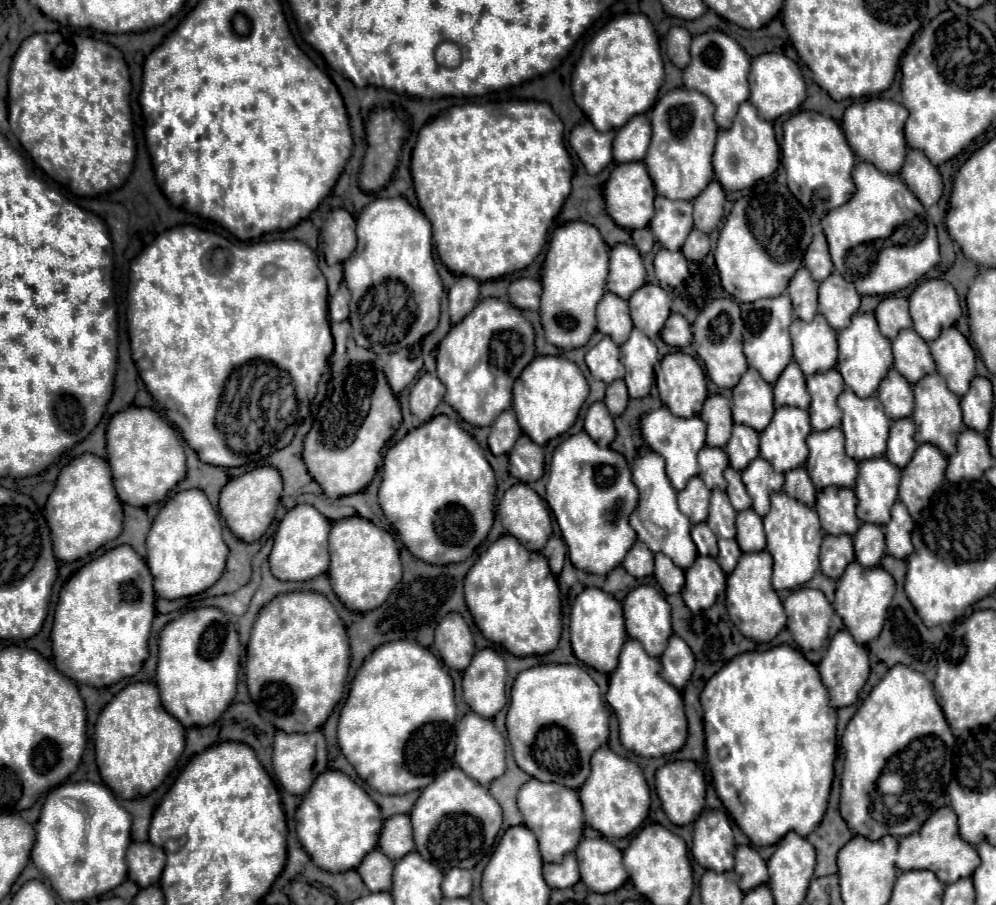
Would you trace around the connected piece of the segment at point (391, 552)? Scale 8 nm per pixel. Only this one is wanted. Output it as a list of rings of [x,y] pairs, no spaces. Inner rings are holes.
[[[360,516],[334,522],[330,530],[328,578],[342,604],[354,612],[370,612],[384,604],[392,588],[402,580],[402,564],[392,534]]]

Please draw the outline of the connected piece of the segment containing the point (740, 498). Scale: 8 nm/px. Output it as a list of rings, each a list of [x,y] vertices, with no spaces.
[[[728,466],[728,468],[724,470],[724,478],[726,478],[726,482],[728,482],[726,494],[728,494],[730,504],[734,506],[734,510],[740,512],[740,510],[744,510],[744,508],[750,508],[752,500],[750,500],[748,492],[746,492],[746,488],[744,488],[744,484],[742,484],[740,472],[736,472],[734,468]]]

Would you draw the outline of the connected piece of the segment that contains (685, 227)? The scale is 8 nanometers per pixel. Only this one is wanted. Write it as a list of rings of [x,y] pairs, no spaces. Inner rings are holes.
[[[656,196],[654,206],[656,214],[650,222],[654,238],[664,248],[680,250],[688,232],[692,230],[692,202],[668,200],[664,196]]]

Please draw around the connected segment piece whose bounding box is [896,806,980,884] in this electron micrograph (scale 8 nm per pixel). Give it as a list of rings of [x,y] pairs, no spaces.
[[[948,806],[938,808],[920,826],[918,832],[914,832],[912,836],[900,838],[900,844],[898,844],[896,866],[902,872],[906,872],[906,870],[930,870],[944,884],[952,884],[952,882],[956,882],[956,880],[960,880],[964,876],[970,876],[976,870],[976,864],[980,864],[980,860],[976,860],[976,850],[974,850],[972,844],[968,844],[968,842],[964,842],[960,838],[956,814]]]

